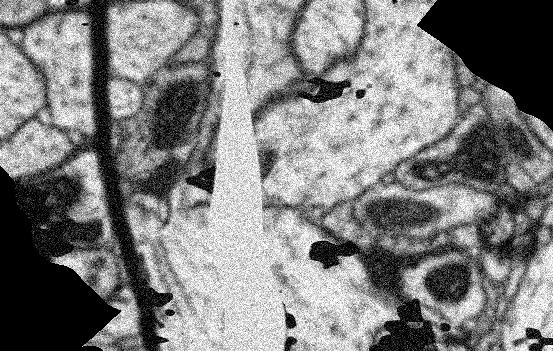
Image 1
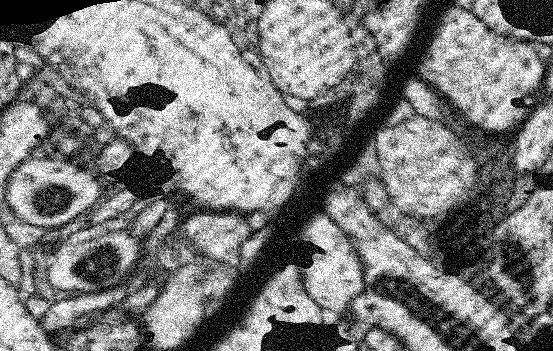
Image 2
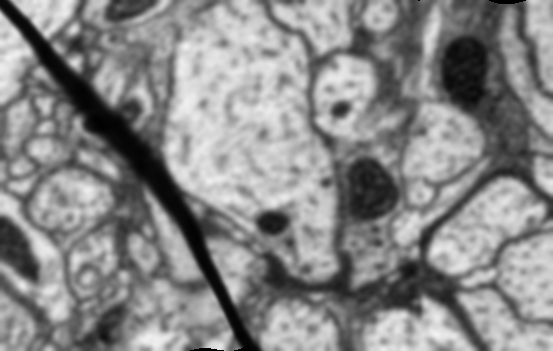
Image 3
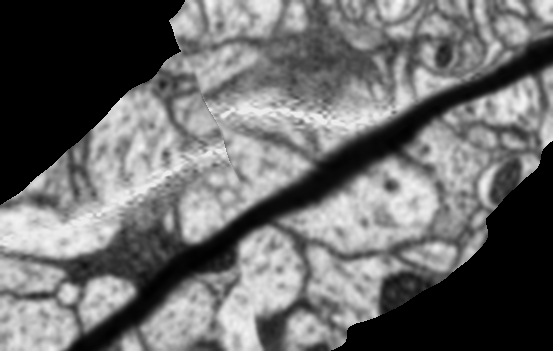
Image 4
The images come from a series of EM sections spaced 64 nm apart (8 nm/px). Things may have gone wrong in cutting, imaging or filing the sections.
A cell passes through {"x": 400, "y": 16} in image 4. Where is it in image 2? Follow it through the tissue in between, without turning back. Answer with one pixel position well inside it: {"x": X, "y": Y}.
{"x": 47, "y": 193}

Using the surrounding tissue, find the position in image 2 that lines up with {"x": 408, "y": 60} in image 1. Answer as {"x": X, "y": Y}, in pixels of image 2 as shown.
{"x": 248, "y": 342}

